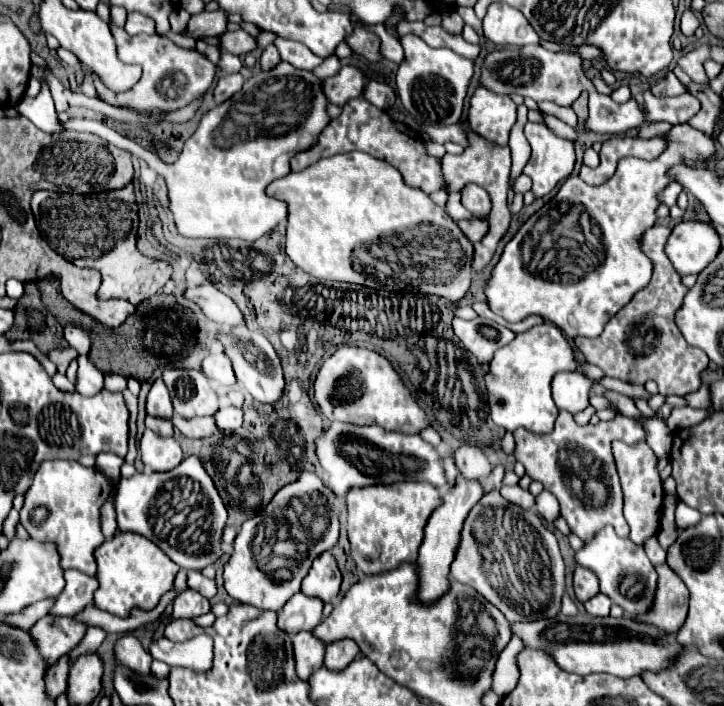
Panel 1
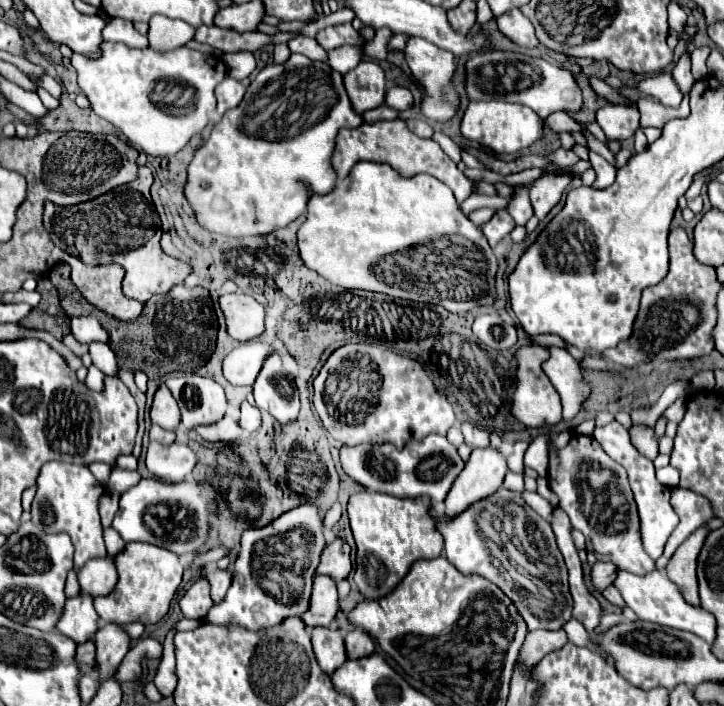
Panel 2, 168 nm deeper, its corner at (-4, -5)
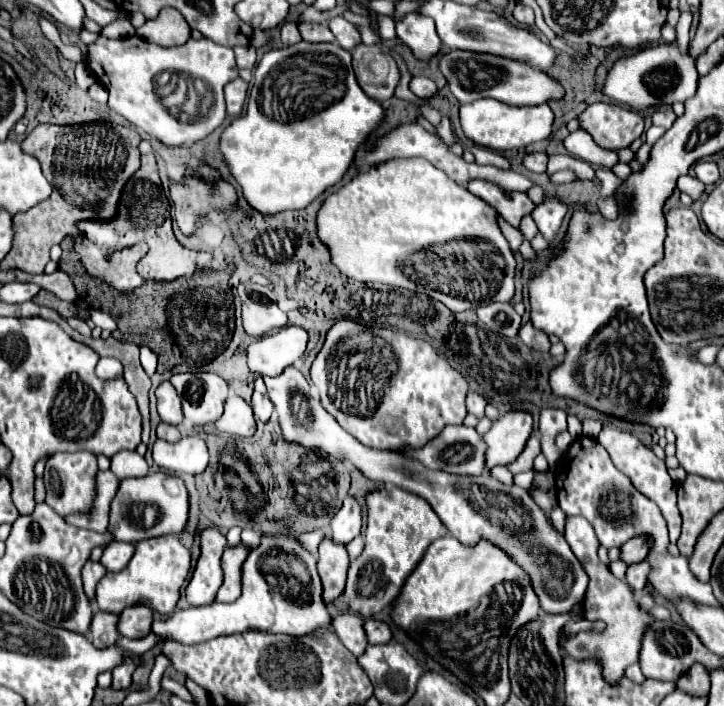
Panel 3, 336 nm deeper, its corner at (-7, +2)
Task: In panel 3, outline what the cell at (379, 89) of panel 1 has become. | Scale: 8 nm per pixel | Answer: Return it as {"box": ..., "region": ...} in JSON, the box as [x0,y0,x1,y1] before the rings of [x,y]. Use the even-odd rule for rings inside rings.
{"box":[409,78,437,98],"region":[[[411,78],[409,88],[411,88],[411,92],[413,92],[415,96],[419,96],[419,98],[431,98],[431,96],[437,92],[435,82],[429,80],[429,78]]]}

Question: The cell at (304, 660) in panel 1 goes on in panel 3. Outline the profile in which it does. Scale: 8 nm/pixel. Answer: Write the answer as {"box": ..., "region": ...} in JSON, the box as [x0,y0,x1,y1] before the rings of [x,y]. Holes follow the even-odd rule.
{"box":[331,614,367,654],"region":[[[337,614],[331,620],[331,628],[351,654],[363,654],[363,650],[367,648],[367,638],[363,636],[363,618],[353,614]]]}

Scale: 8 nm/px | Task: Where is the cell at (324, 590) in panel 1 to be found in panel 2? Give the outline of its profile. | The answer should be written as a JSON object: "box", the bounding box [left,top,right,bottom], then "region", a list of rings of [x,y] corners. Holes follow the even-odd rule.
{"box":[318,537,350,581],"region":[[[336,537],[322,551],[322,559],[318,565],[320,575],[330,575],[334,581],[342,581],[350,573],[350,545],[346,539]]]}

